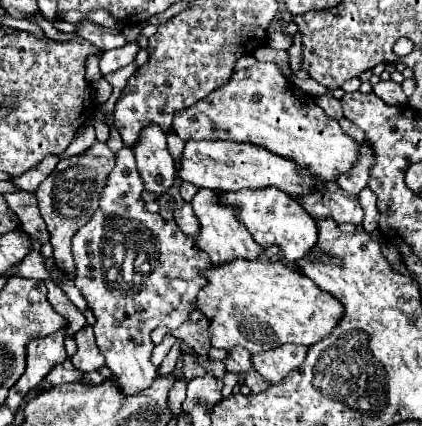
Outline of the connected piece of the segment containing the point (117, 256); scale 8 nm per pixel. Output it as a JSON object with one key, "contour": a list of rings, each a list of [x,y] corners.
{"contour":[[[123,147],[117,153],[115,169],[111,171],[107,185],[101,193],[99,209],[95,211],[91,221],[83,225],[73,237],[73,257],[77,267],[75,285],[79,287],[87,305],[97,317],[95,323],[97,345],[105,355],[107,367],[113,371],[113,377],[117,379],[117,387],[125,395],[135,395],[153,385],[157,377],[157,367],[149,361],[153,351],[149,333],[157,325],[167,325],[169,329],[177,329],[181,323],[187,321],[189,313],[193,311],[193,301],[199,289],[205,285],[203,271],[209,269],[211,265],[209,255],[201,253],[195,241],[191,243],[193,237],[181,233],[175,221],[165,221],[159,213],[145,211],[141,193],[143,193],[143,185],[135,167],[133,149]]]}

